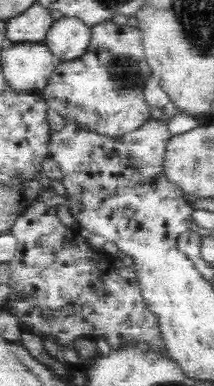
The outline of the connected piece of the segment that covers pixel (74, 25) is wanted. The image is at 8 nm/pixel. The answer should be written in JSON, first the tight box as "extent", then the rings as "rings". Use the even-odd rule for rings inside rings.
{"extent":[44,16,91,62],"rings":[[[63,16],[50,28],[44,44],[49,47],[54,62],[70,62],[85,56],[91,46],[91,27],[80,18]]]}

